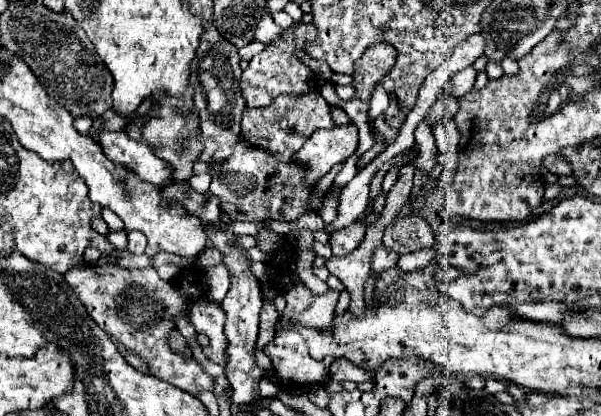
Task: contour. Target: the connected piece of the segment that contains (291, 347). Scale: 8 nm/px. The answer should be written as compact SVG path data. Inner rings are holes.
M295 331L279 333L263 351L271 357L277 379L283 385L315 385L327 377L333 363L333 359L311 359L305 339Z

